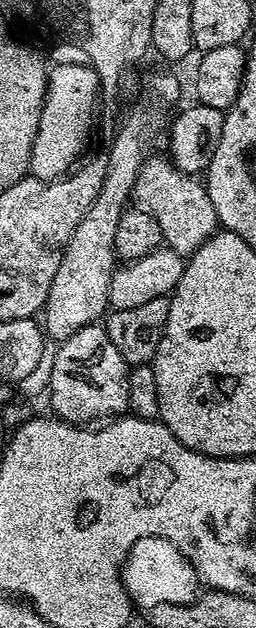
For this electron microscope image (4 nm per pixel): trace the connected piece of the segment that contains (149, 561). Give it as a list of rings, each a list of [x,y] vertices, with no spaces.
[[[144,536],[134,543],[121,569],[125,591],[137,608],[155,610],[162,603],[190,605],[197,598],[200,580],[196,569],[175,542],[165,537]]]

